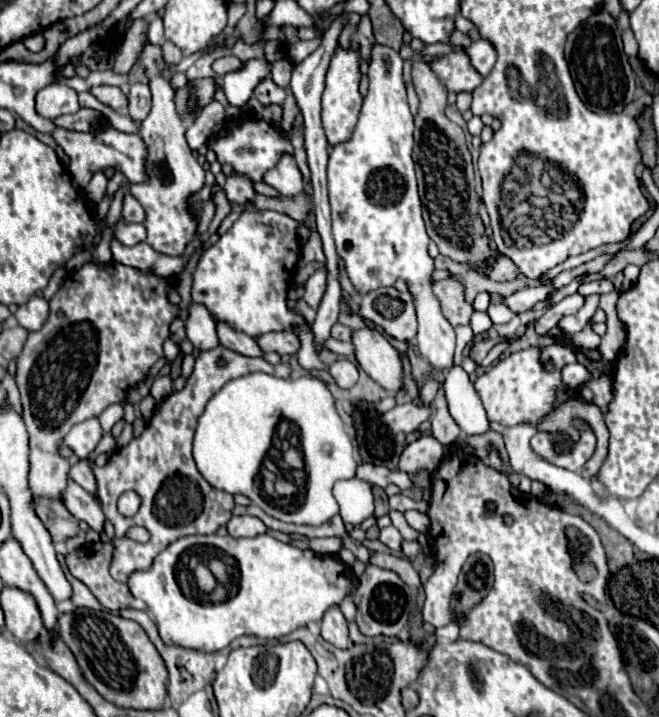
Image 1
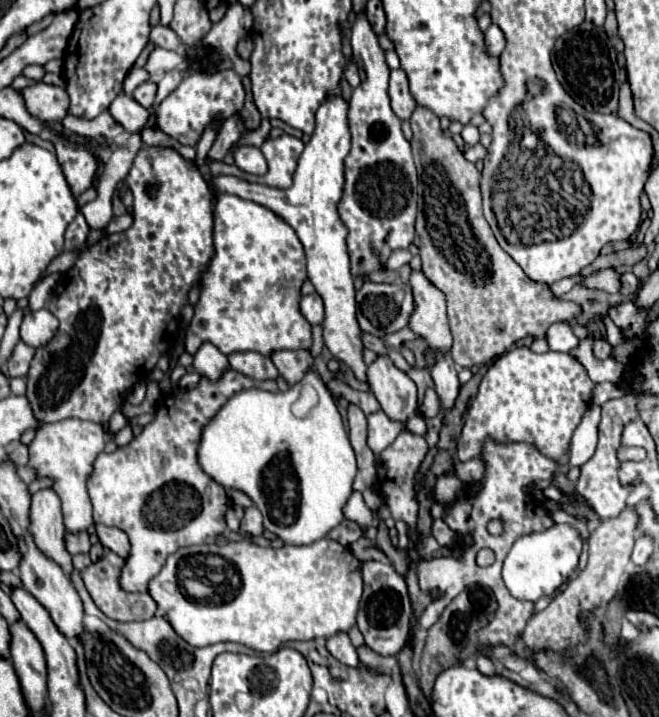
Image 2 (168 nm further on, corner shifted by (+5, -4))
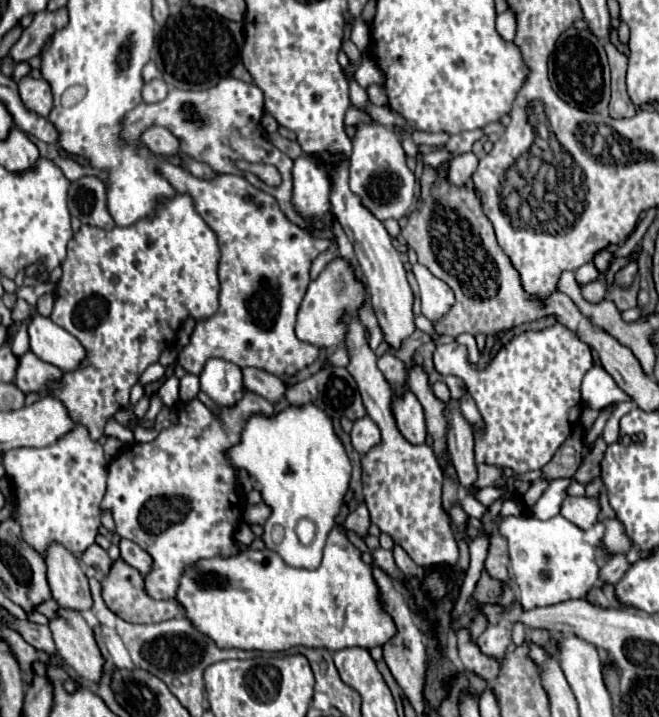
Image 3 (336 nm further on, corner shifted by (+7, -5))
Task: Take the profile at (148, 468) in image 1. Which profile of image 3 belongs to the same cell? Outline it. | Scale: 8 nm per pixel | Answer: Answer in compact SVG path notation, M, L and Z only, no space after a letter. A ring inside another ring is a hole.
M245 392L243 400L237 402L233 408L221 408L221 418L215 418L211 410L201 404L197 398L179 404L179 424L165 428L153 442L133 444L133 448L125 448L119 458L109 464L109 480L107 480L107 494L103 498L101 508L111 510L115 518L115 532L121 538L137 542L145 552L153 558L153 570L145 576L145 590L155 600L169 600L177 594L177 582L181 580L181 570L185 566L193 566L201 558L227 558L237 554L235 530L241 522L241 502L235 492L235 470L225 462L225 450L241 438L241 426L245 426L245 418L249 414L265 414L271 418L275 414L273 406L253 394Z

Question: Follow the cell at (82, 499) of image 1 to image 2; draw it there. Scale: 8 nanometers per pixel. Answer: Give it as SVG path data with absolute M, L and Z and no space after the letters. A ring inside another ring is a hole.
M95 523L95 533L97 533L97 537L99 537L103 547L111 549L119 557L127 557L127 553L129 553L129 539L127 539L127 535L121 529Z

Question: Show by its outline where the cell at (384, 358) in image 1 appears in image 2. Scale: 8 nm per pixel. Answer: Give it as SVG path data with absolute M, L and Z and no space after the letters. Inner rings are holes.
M377 355L367 367L367 383L377 397L381 409L395 421L405 423L407 417L417 413L415 383L395 367L389 355Z

